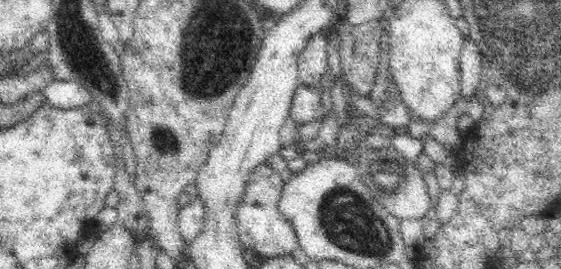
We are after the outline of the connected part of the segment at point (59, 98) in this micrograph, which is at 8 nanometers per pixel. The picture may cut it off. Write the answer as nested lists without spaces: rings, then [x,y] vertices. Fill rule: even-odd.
[[[53,80],[43,93],[48,103],[60,109],[87,106],[94,101],[89,90],[74,81]]]

